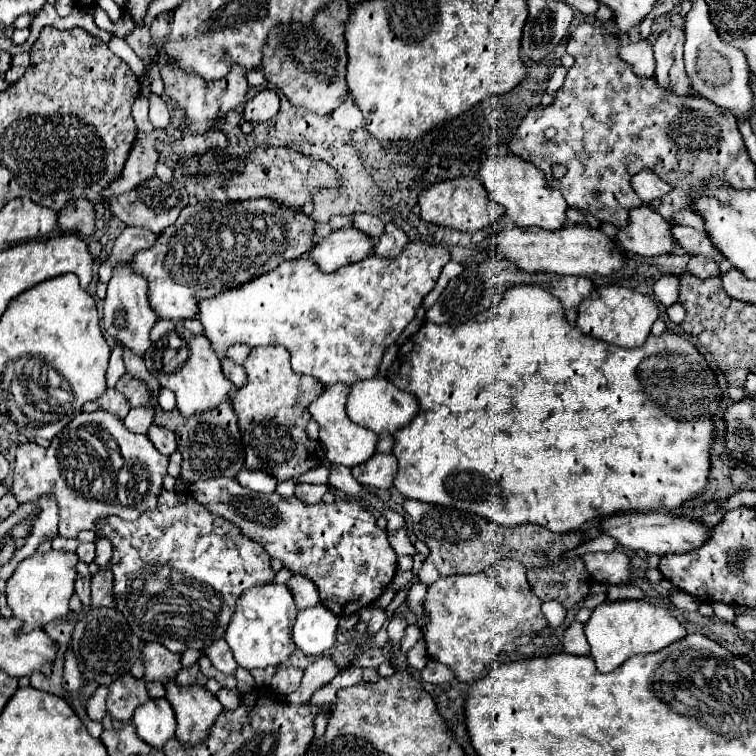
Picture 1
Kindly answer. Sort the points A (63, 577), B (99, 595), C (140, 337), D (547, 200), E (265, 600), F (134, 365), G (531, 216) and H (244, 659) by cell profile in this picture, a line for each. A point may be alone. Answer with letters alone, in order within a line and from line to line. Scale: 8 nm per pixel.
A
B
C
D G
E H
F

